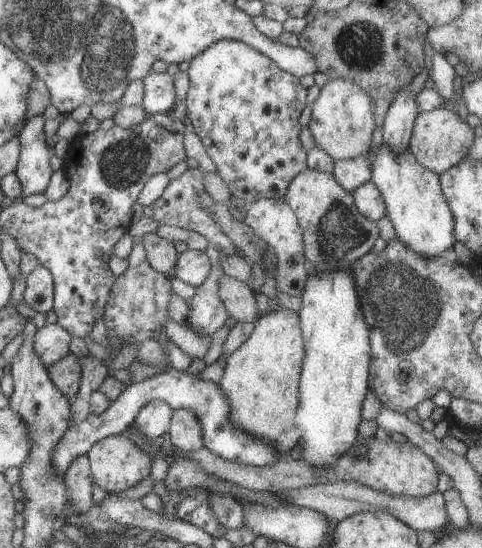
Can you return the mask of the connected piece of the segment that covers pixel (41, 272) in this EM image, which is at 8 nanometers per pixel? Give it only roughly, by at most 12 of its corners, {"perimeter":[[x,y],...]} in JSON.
{"perimeter":[[39,266],[25,276],[23,302],[51,314],[53,278]]}

